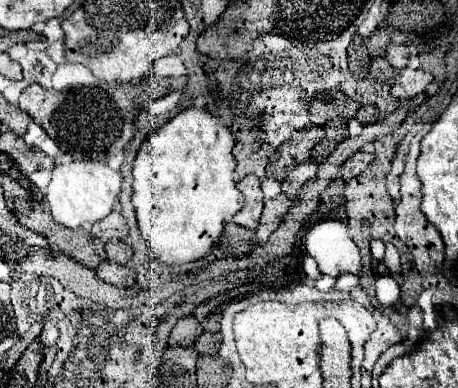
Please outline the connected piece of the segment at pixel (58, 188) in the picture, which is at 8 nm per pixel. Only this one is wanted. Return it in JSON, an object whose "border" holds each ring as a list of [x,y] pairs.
{"border":[[[75,160],[71,164],[53,168],[45,200],[49,204],[49,212],[55,218],[55,222],[75,230],[99,222],[113,210],[115,198],[121,192],[121,182],[123,182],[121,174],[117,170],[111,170],[105,162]]]}

